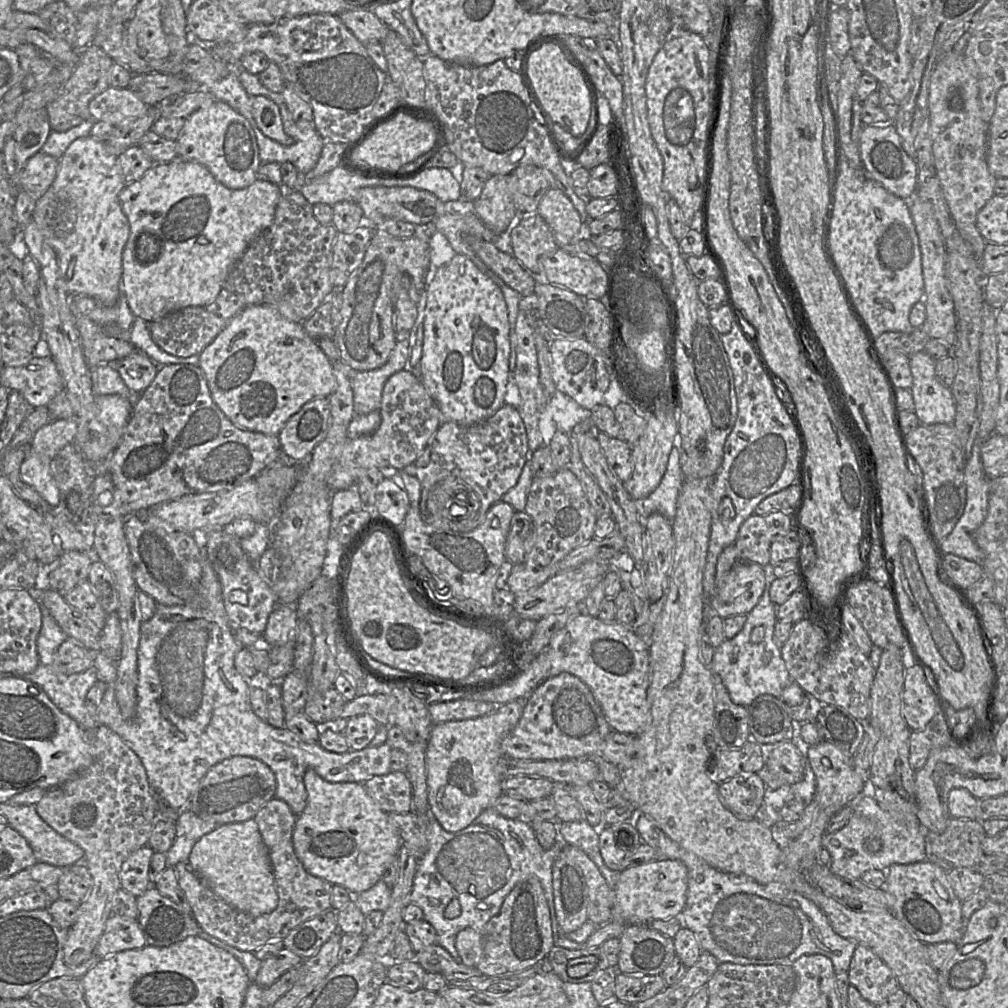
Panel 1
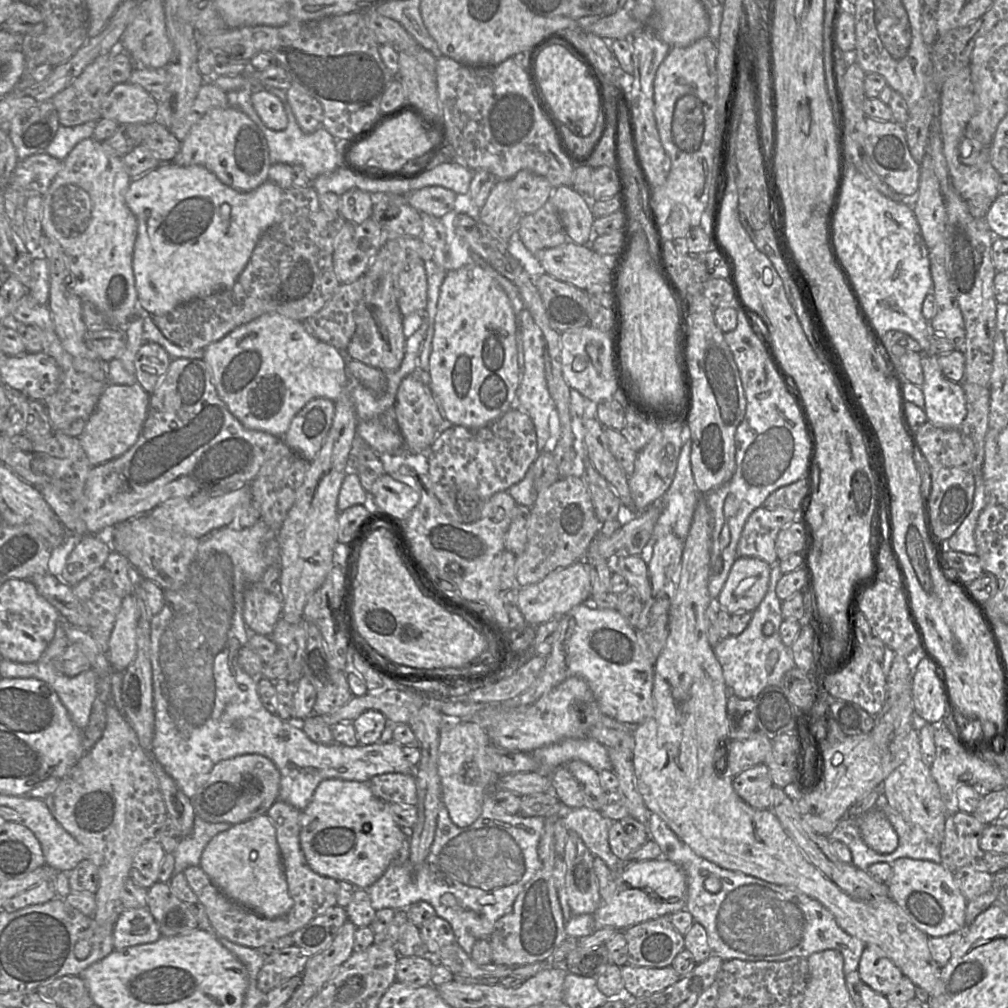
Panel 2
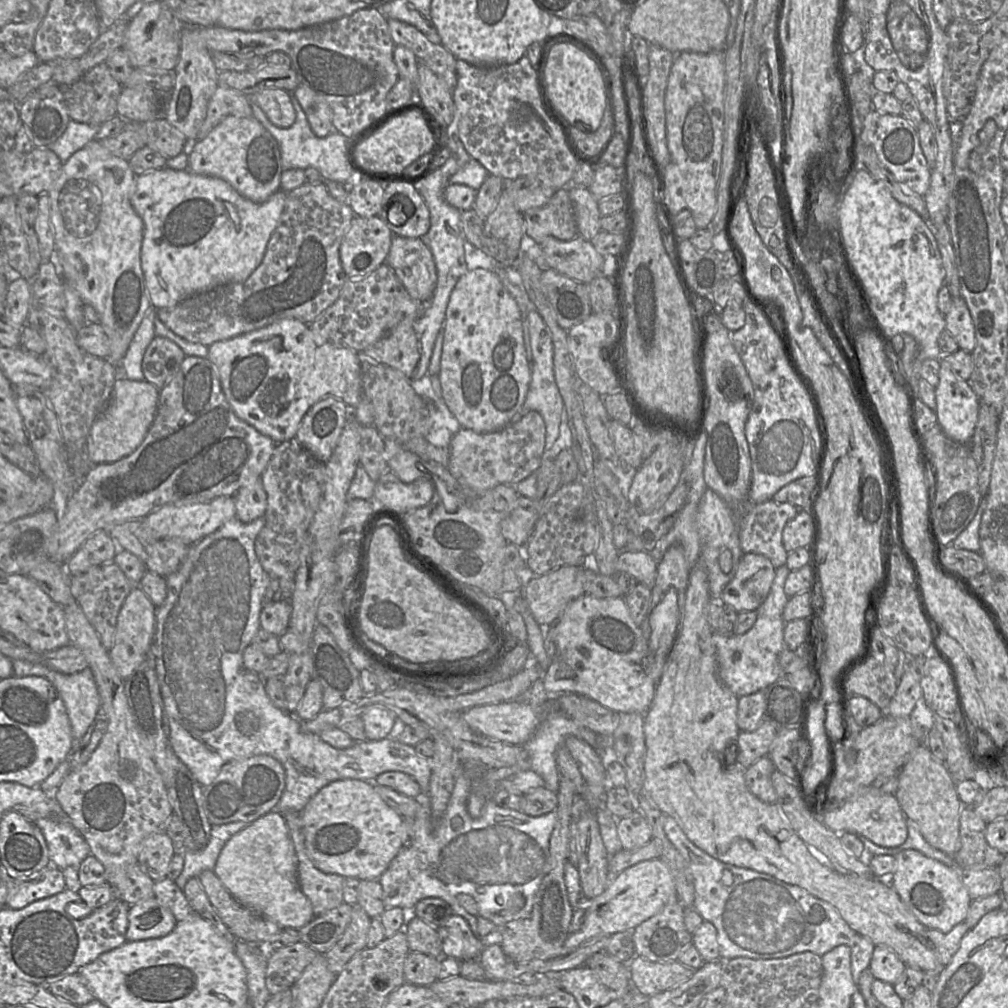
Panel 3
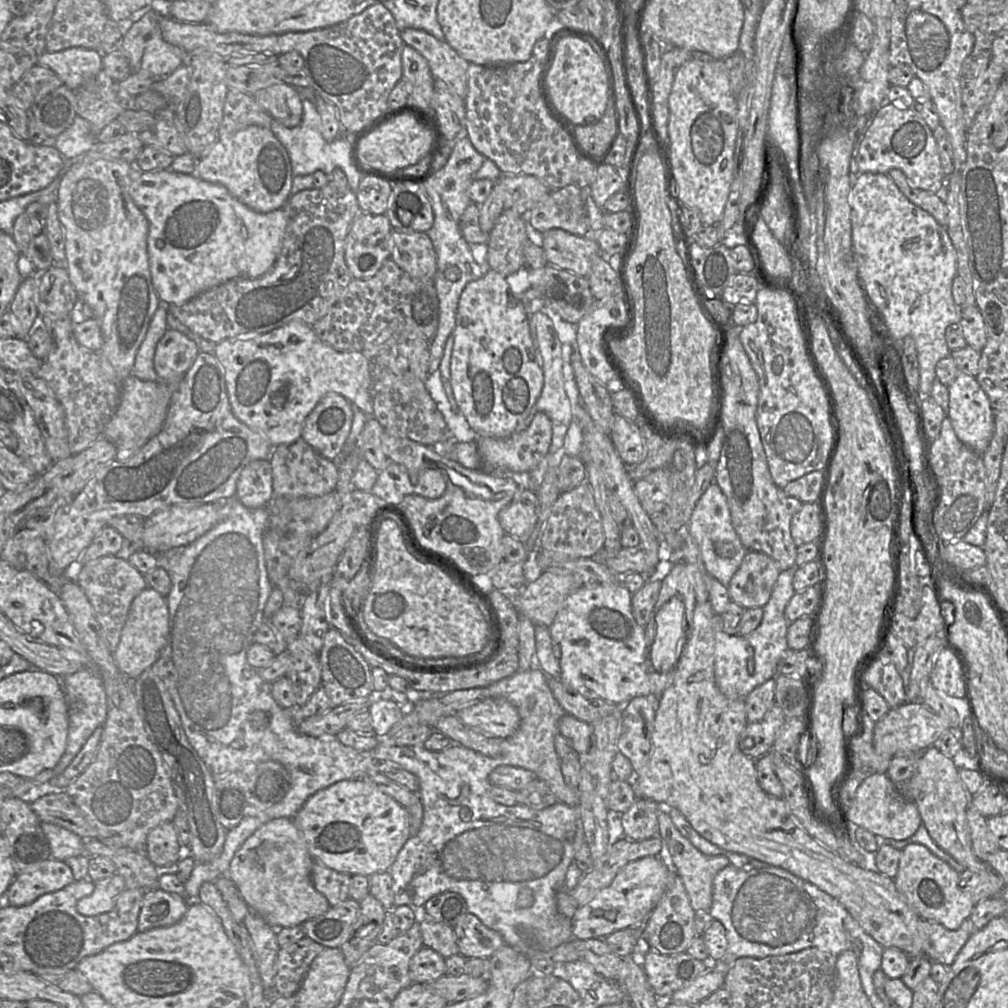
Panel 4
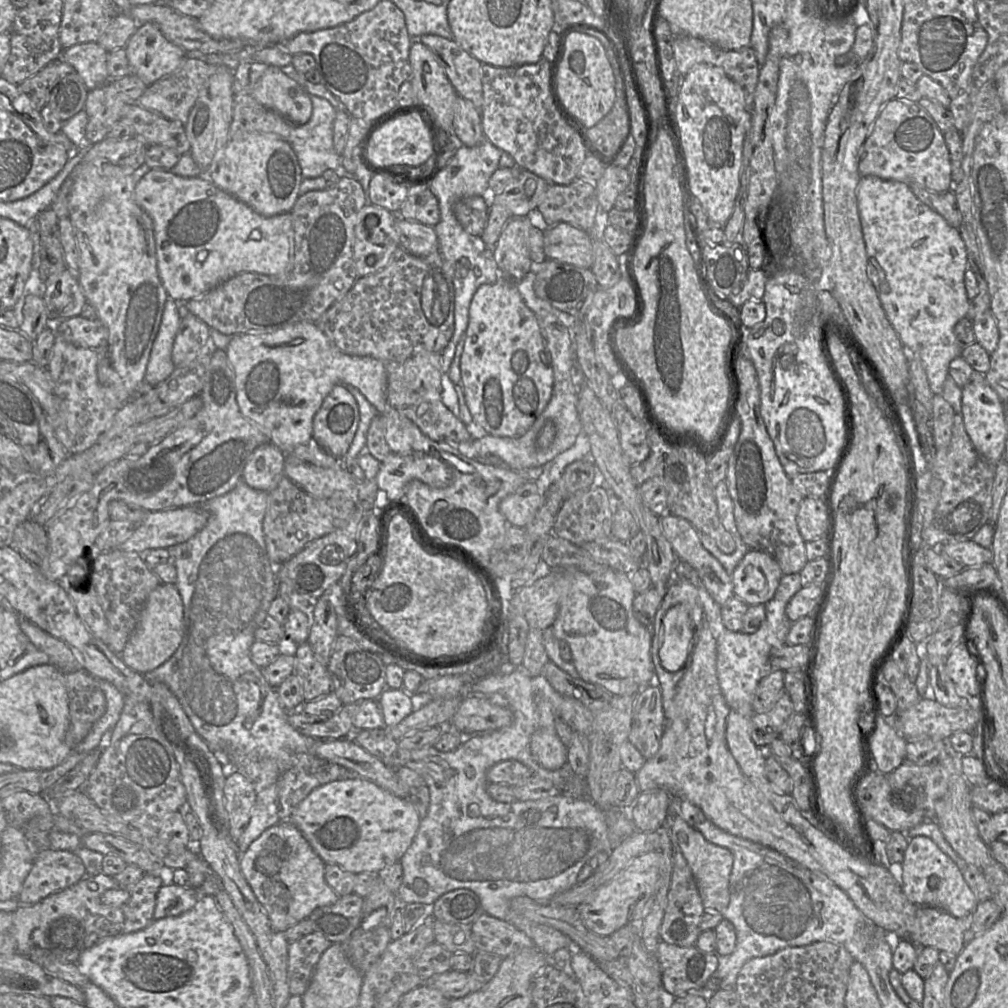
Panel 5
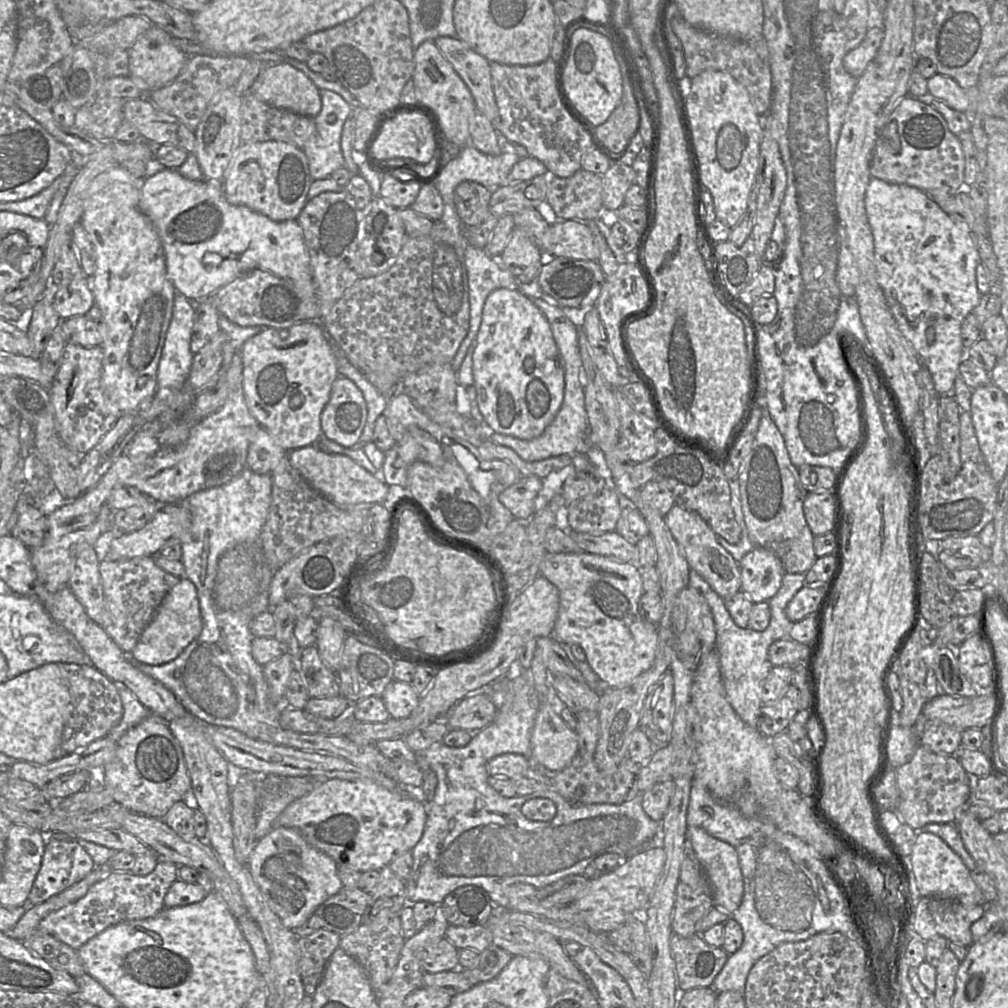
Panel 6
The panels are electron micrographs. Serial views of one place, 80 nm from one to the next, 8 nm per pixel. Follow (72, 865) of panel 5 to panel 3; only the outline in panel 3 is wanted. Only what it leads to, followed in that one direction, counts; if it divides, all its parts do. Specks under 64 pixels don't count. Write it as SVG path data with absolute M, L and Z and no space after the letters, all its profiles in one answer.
M50 865L44 871L20 881L16 891L6 902L10 909L22 909L30 903L62 892L65 889L63 870Z

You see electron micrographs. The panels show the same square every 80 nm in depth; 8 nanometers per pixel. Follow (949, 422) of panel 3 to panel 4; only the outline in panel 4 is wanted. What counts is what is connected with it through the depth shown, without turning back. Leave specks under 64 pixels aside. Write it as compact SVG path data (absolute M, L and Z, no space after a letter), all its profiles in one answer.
M960 372L948 386L949 405L946 411L958 438L976 452L983 454L989 446L995 430L989 397L981 388L976 377Z

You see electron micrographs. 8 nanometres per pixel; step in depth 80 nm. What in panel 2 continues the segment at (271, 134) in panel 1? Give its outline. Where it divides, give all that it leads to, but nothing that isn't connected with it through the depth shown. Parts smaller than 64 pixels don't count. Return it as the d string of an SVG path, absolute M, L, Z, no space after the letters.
M254 90L251 98L258 116L268 128L282 131L287 127L287 115L277 96L266 90Z

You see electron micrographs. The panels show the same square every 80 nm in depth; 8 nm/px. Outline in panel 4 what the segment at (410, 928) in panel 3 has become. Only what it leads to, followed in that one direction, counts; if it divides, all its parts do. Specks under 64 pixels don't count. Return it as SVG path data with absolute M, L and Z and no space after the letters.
M426 919L418 924L424 947L435 950L444 958L459 954L457 936L452 926Z

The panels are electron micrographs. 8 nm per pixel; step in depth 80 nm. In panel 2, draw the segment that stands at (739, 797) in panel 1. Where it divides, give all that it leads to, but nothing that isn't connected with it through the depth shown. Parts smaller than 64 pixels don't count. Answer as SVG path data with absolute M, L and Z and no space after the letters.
M766 763L753 766L732 780L735 792L751 807L758 810L772 806L772 787L769 769Z

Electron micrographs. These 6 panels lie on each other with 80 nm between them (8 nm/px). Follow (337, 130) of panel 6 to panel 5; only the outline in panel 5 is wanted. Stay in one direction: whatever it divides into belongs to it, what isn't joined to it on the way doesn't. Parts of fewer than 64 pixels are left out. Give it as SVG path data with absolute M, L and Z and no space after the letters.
M311 96L311 118L301 126L294 126L288 143L297 157L303 178L320 177L326 170L336 170L341 164L341 155L338 155L333 145L333 121L336 117L336 108L326 99Z

